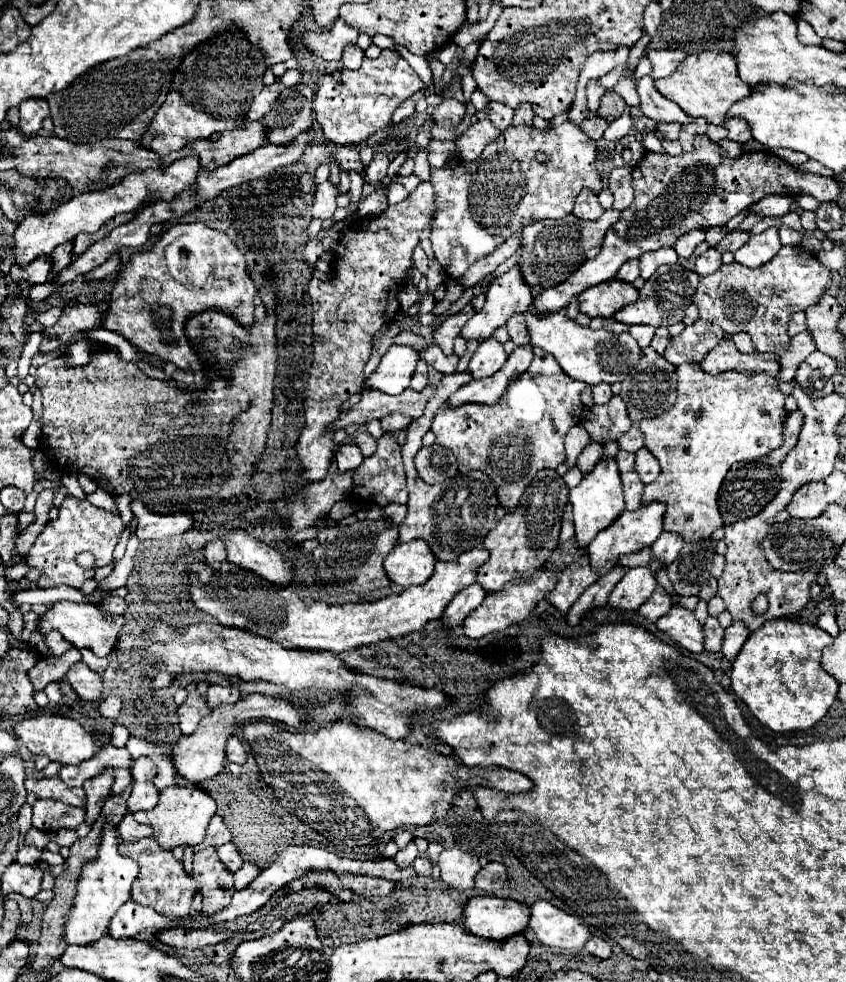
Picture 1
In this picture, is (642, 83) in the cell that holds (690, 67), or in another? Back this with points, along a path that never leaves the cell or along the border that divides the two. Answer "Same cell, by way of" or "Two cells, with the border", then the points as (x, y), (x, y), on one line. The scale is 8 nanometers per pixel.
Two cells, with the border (656, 81), (655, 88), (667, 100), (678, 104), (685, 111), (685, 114), (688, 114), (692, 119)

